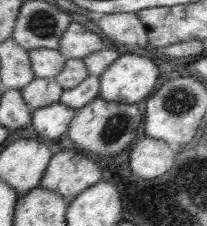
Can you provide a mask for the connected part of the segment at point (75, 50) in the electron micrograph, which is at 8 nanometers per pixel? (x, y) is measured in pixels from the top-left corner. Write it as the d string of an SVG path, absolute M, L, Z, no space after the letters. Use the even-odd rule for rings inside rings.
M72 20L59 40L58 51L66 59L85 59L91 53L104 49L104 42L98 34Z

